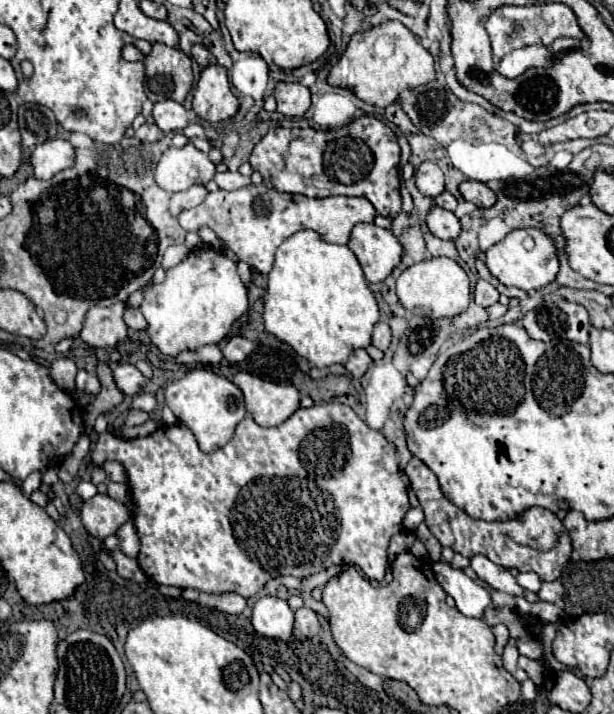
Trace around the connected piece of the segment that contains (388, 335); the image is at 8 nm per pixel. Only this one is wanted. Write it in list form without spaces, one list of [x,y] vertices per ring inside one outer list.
[[[378,322],[374,332],[372,332],[372,344],[378,348],[378,350],[388,350],[390,346],[390,340],[392,340],[392,330],[386,322]]]

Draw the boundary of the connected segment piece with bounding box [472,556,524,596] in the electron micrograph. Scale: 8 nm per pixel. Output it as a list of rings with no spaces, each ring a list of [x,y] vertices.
[[[474,556],[472,558],[472,570],[478,574],[480,580],[484,580],[490,588],[512,594],[512,596],[522,596],[524,588],[516,582],[516,578],[510,574],[508,568],[494,564],[486,556]]]

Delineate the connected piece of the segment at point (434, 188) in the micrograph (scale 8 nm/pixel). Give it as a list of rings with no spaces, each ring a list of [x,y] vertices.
[[[424,162],[418,170],[416,170],[416,186],[424,196],[436,198],[438,194],[444,192],[444,174],[438,168],[436,162]]]

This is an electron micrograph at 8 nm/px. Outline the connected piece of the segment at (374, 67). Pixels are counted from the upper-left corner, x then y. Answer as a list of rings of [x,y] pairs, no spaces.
[[[386,22],[386,24],[380,24],[380,26],[372,28],[372,30],[368,30],[368,32],[360,32],[360,34],[352,36],[346,52],[342,54],[338,64],[330,70],[328,84],[340,86],[340,88],[348,88],[360,100],[364,100],[366,104],[372,104],[372,106],[378,106],[378,108],[386,108],[386,106],[394,104],[404,90],[428,84],[428,82],[432,82],[432,78],[436,78],[436,68],[434,68],[432,54],[416,40],[416,36],[404,24]]]

